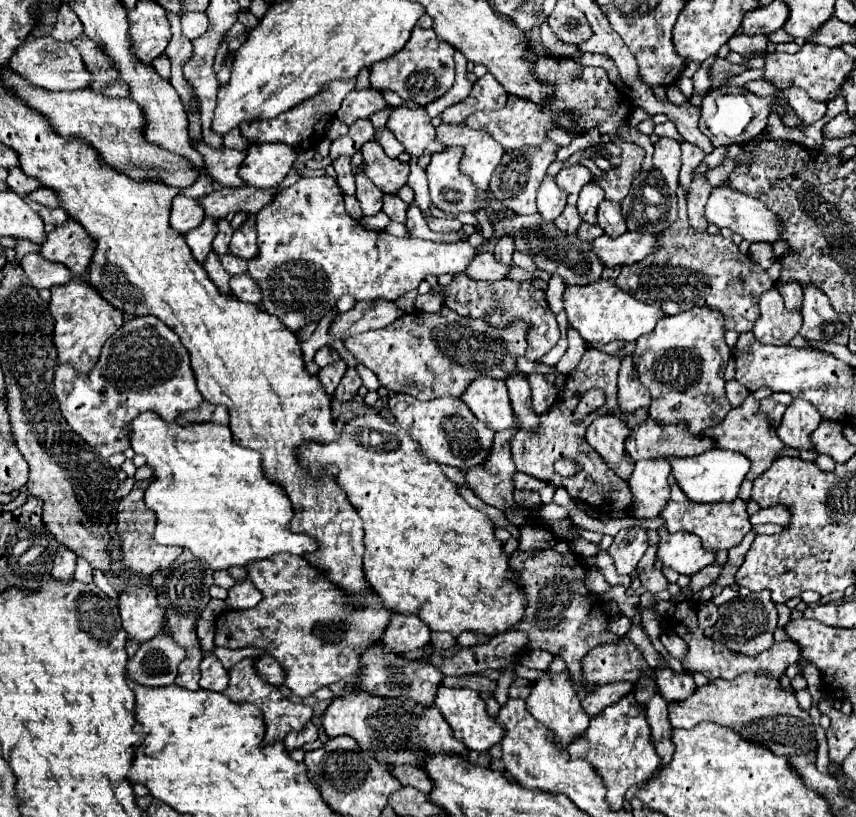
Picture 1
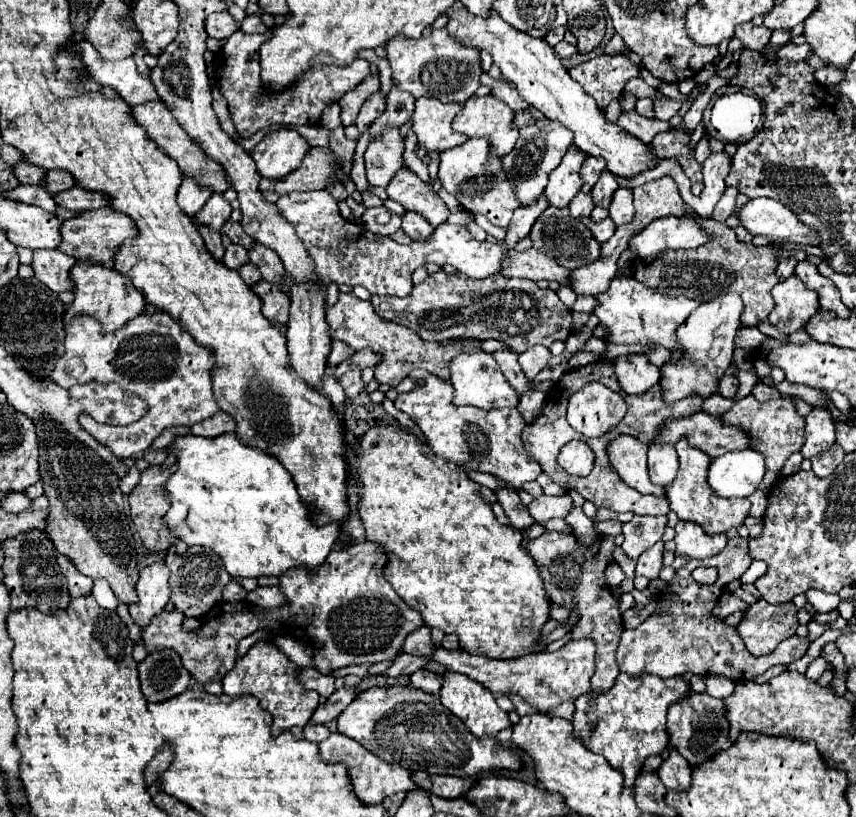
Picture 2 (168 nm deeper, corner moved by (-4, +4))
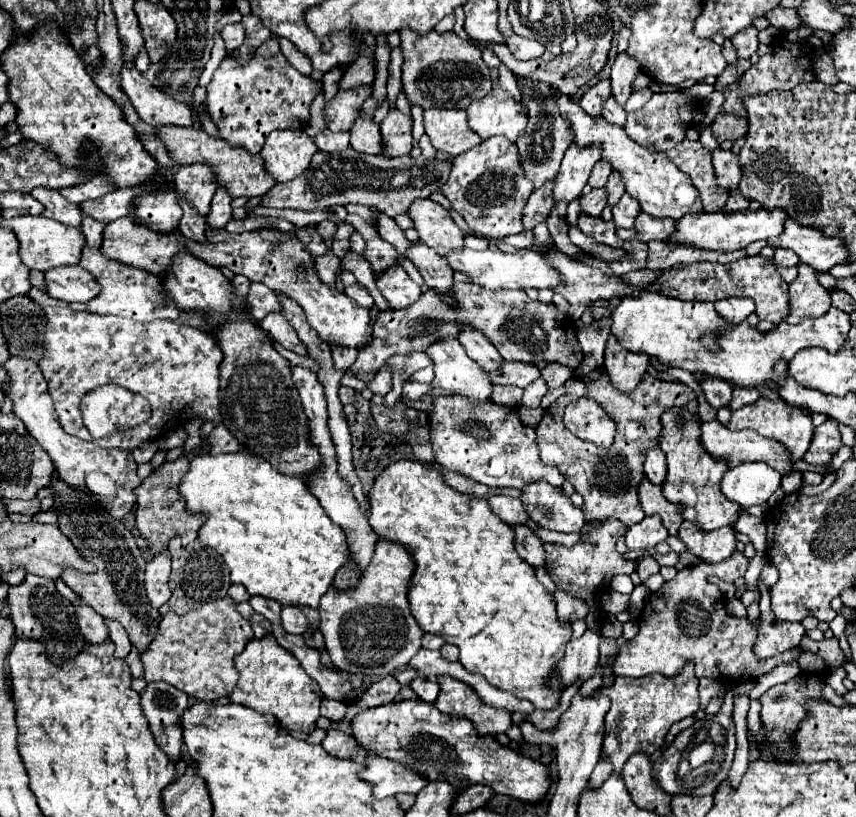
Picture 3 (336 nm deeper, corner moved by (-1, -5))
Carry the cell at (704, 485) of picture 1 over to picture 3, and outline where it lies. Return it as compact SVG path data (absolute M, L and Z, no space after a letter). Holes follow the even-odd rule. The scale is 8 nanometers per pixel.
M745 463L739 467L731 467L725 473L721 491L729 501L735 501L747 509L751 505L765 505L779 485L781 473L777 473L769 465Z

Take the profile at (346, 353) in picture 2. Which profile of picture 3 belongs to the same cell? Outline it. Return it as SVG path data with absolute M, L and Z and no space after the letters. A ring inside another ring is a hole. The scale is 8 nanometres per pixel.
M333 347L333 365L339 371L347 371L357 359L357 349L349 347Z

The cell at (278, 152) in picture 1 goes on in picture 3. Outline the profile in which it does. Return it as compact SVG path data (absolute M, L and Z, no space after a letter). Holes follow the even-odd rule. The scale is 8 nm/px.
M273 131L265 147L261 151L261 157L265 159L267 173L277 181L285 183L291 181L291 177L301 175L315 155L317 145L305 131Z

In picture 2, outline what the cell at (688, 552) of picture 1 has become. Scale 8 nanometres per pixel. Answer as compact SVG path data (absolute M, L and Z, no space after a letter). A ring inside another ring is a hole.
M680 520L674 530L676 530L676 536L674 536L676 562L672 563L672 567L675 570L688 564L690 560L702 560L722 552L722 548L728 542L726 536L708 536L698 524L692 524L692 522Z

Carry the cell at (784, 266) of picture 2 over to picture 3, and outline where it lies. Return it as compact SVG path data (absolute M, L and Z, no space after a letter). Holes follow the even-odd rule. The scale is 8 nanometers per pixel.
M775 249L775 257L773 257L779 265L785 265L785 267L793 267L799 263L799 257L789 251L789 249Z

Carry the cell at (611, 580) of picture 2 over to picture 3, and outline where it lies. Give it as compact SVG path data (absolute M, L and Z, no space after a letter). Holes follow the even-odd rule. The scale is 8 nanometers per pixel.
M617 575L617 577L613 577L611 587L615 591L619 591L619 593L631 593L635 589L635 585L633 585L633 581L631 581L629 575Z

